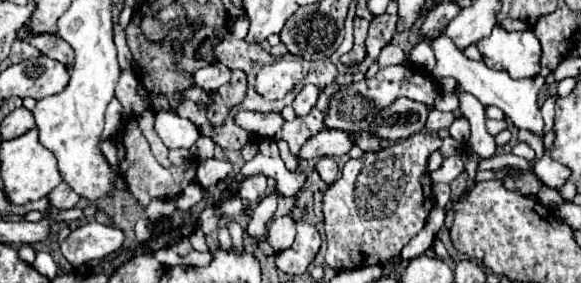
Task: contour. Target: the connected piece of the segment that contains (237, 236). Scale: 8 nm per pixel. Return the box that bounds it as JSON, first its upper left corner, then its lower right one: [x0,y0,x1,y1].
[227,220,243,250]

